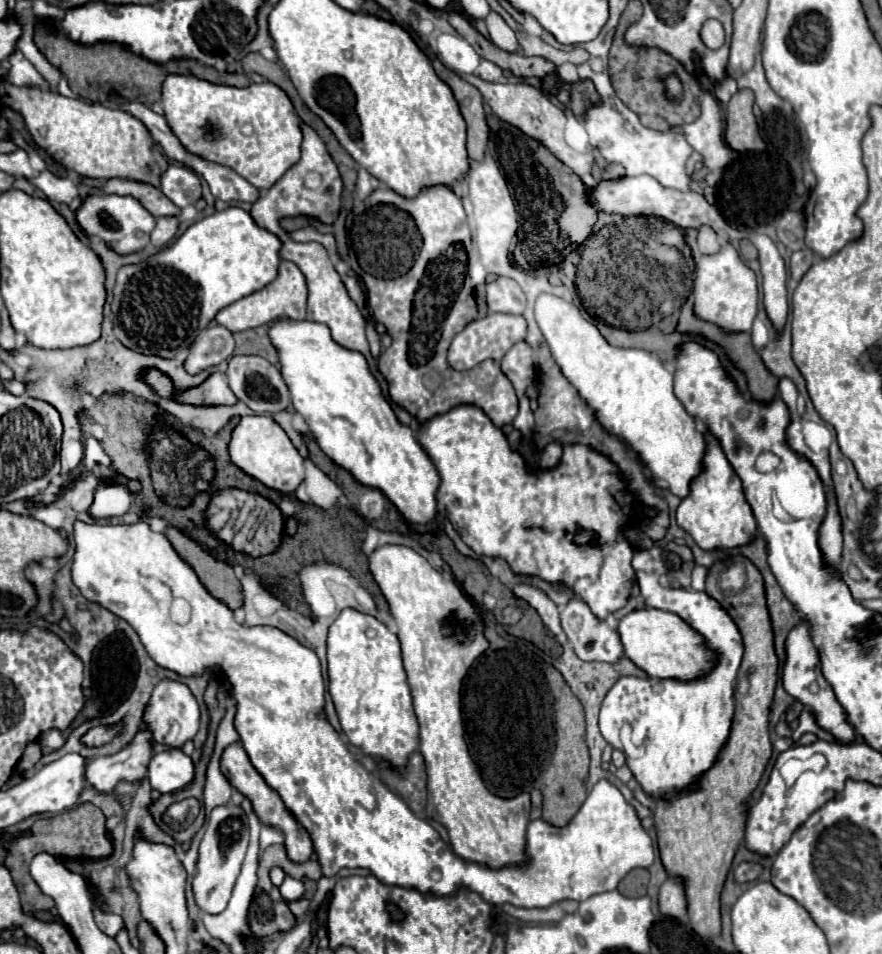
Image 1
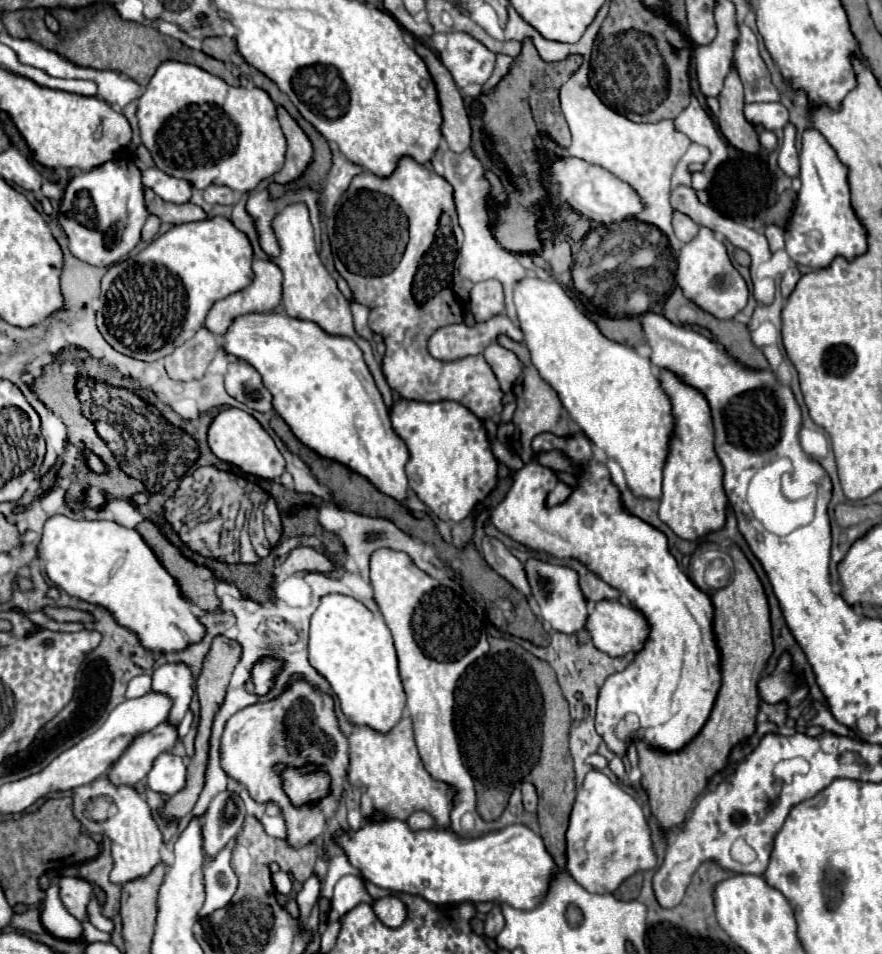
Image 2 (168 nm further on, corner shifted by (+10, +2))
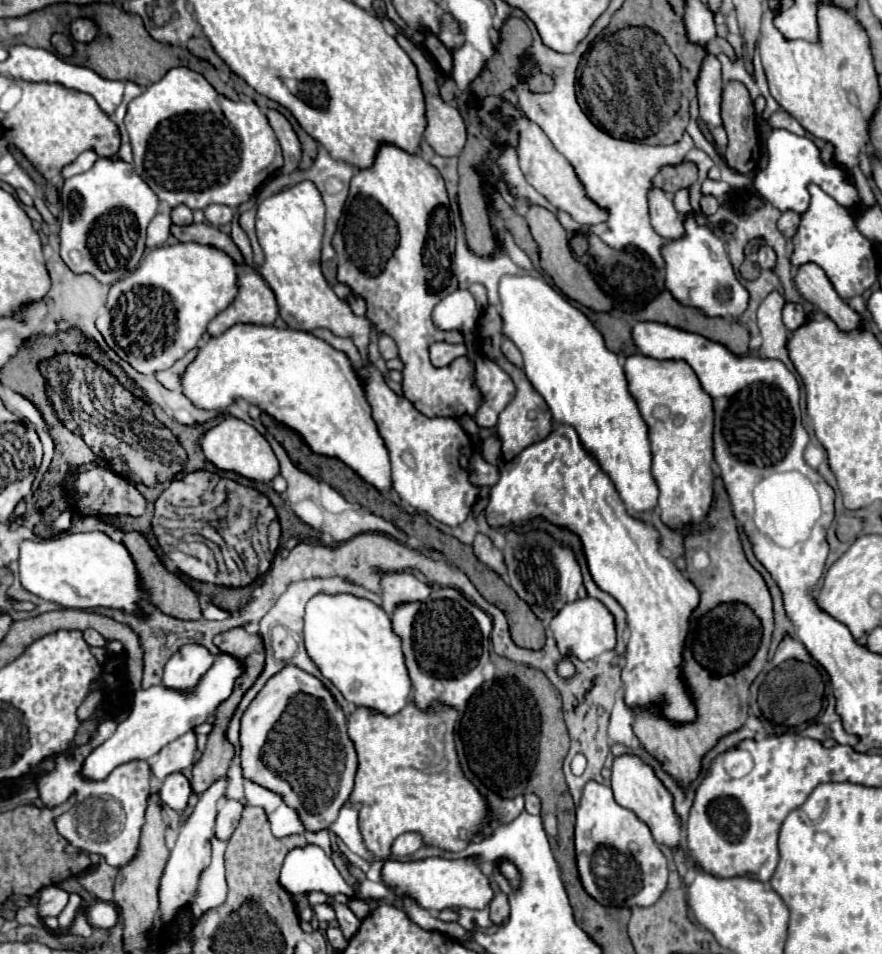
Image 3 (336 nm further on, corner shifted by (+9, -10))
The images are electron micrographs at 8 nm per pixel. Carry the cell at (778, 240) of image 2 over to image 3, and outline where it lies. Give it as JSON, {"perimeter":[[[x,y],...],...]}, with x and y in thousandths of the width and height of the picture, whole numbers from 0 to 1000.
{"perimeter":[[[862,258],[862,262],[859,262],[859,277],[864,281],[878,281],[880,264],[873,258]]]}

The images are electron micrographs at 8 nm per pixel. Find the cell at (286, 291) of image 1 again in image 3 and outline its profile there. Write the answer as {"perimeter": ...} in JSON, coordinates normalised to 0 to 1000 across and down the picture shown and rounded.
{"perimeter":[[[272,283],[270,287],[270,310],[265,317],[249,327],[236,340],[236,350],[240,354],[249,352],[256,344],[265,340],[311,340],[315,331],[315,319],[311,304],[290,283]]]}

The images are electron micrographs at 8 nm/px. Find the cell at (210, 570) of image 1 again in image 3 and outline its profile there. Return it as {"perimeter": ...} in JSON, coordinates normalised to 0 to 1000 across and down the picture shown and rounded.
{"perimeter":[[[143,558],[138,568],[147,577],[147,581],[152,583],[152,589],[156,591],[156,602],[161,604],[161,614],[166,616],[166,621],[170,625],[170,631],[175,635],[179,635],[186,644],[193,644],[193,646],[204,648],[204,650],[227,650],[229,648],[229,637],[227,637],[224,623],[209,608],[204,608],[200,602],[188,597],[188,593],[181,589],[181,585],[177,583],[172,572],[168,570],[168,566],[159,558]]]}

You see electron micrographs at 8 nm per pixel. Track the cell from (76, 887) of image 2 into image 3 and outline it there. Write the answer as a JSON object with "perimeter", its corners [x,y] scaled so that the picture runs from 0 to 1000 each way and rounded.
{"perimeter":[[[52,929],[45,935],[45,948],[43,948],[43,958],[48,962],[52,960],[66,960],[75,948],[77,948],[77,935],[66,931],[66,929]]]}

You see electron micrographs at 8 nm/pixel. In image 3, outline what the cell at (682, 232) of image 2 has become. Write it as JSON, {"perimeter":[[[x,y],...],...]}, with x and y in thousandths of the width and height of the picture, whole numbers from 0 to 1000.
{"perimeter":[[[746,197],[737,201],[737,231],[741,241],[755,252],[776,249],[776,233],[766,222],[760,205]]]}

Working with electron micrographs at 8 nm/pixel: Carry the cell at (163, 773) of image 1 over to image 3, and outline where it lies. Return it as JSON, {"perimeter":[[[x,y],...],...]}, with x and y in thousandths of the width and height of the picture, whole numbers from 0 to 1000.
{"perimeter":[[[197,809],[186,816],[181,824],[181,839],[184,843],[193,845],[200,851],[206,851],[213,845],[213,836],[218,832],[215,820],[206,809]]]}

